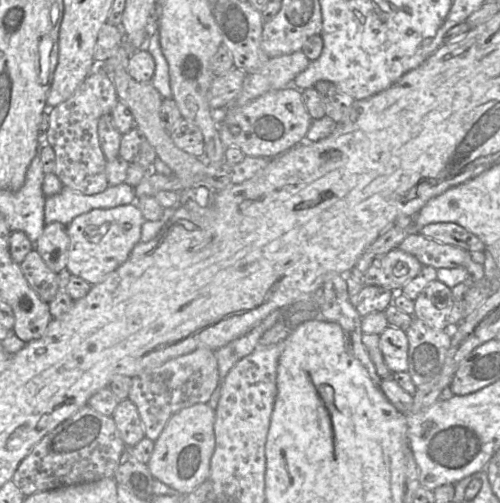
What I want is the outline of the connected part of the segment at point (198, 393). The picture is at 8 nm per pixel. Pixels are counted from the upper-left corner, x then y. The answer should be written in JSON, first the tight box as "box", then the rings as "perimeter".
{"box":[128,348,218,441],"perimeter":[[[199,348],[134,377],[128,399],[138,409],[145,437],[155,441],[173,414],[195,404],[207,404],[217,384],[218,366],[214,351]]]}

